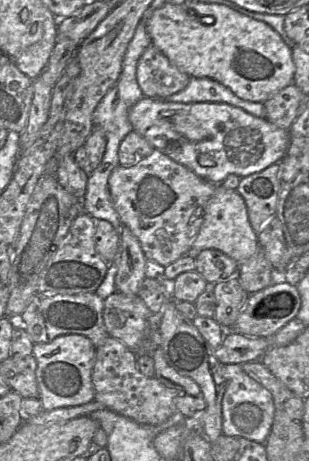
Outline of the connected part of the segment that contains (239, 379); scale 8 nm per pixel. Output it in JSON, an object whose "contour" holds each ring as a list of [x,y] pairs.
{"contour":[[[220,363],[219,374],[226,381],[222,398],[222,431],[233,437],[243,437],[265,444],[274,420],[275,406],[272,394],[243,370],[241,364]]]}

